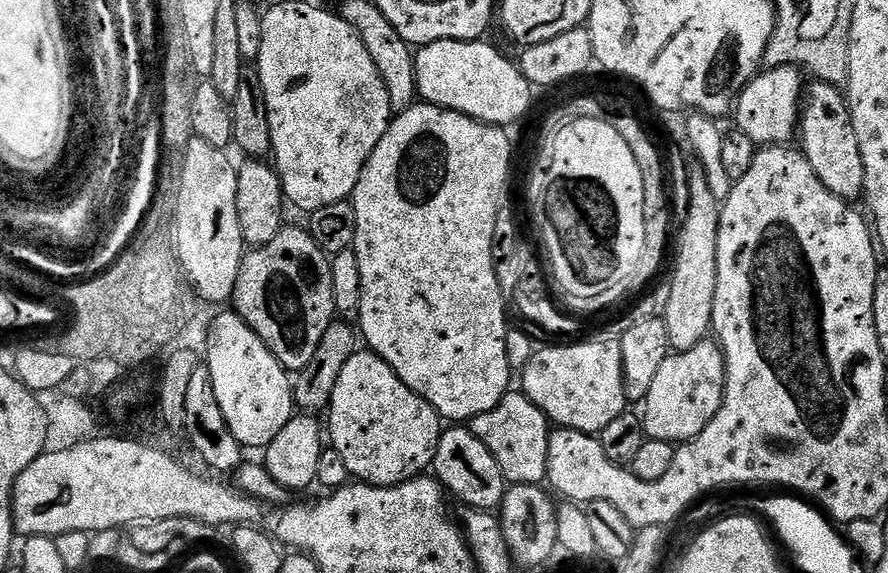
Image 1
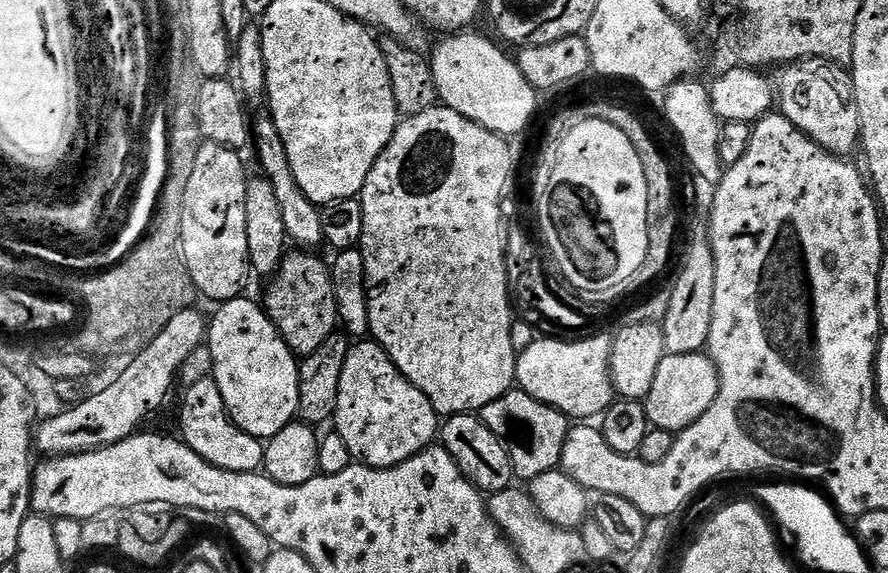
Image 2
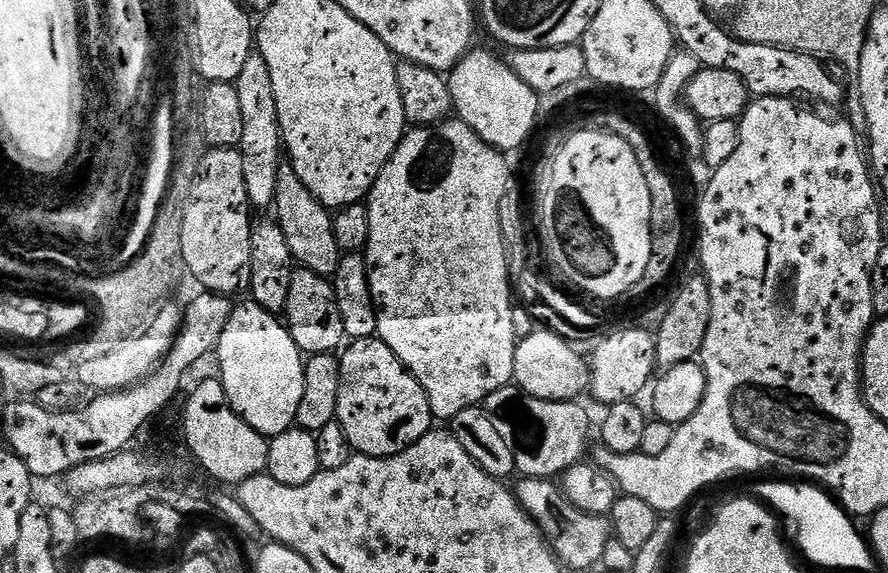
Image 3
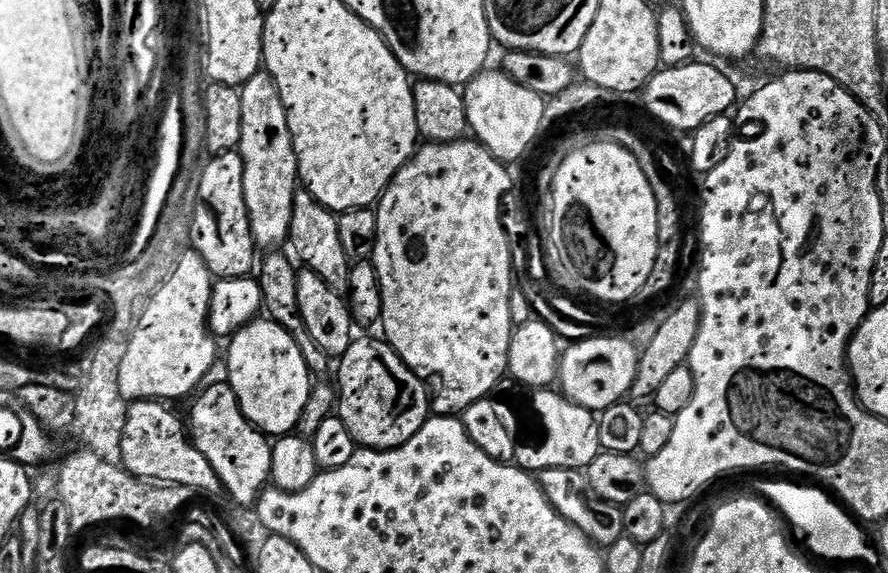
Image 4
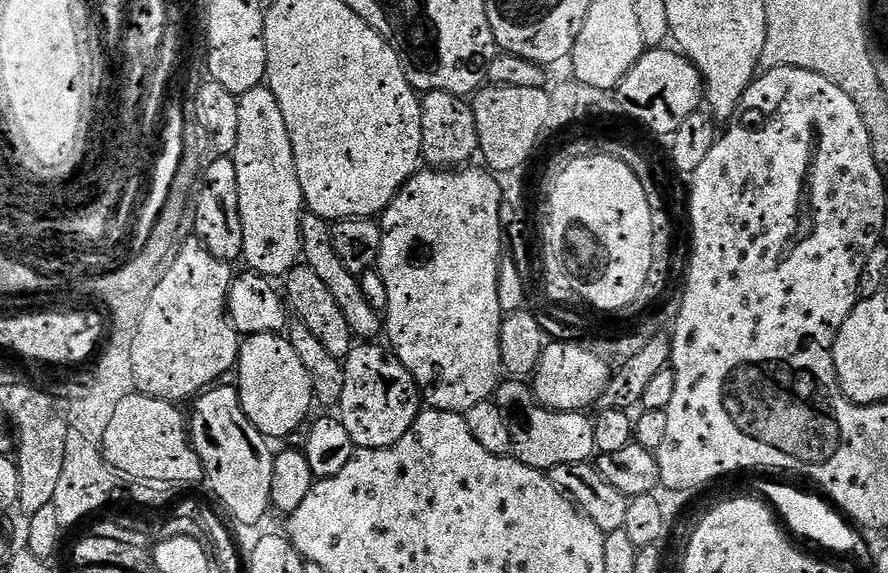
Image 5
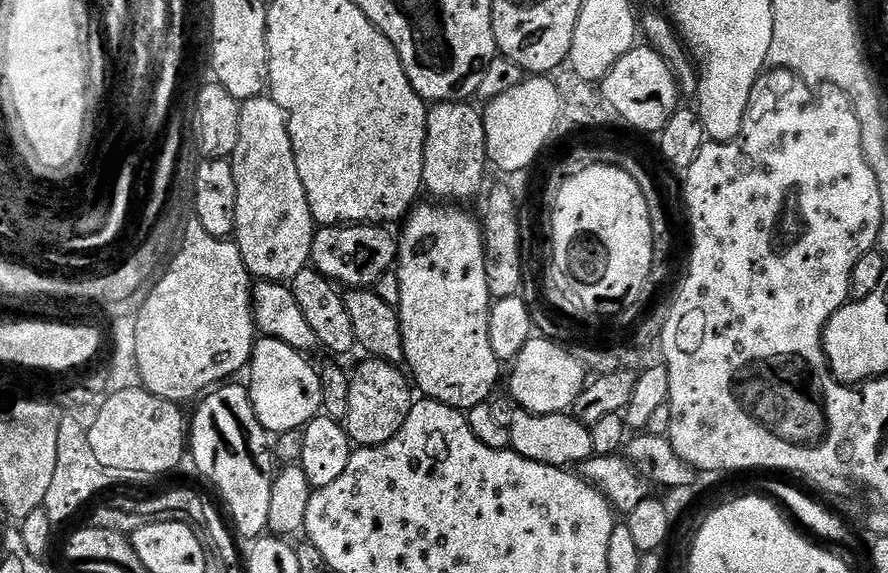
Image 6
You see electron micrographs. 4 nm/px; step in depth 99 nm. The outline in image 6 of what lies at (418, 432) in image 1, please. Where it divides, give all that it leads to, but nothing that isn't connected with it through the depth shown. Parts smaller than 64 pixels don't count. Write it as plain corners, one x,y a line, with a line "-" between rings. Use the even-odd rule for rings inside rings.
364,358
350,376
350,414
346,421
349,440
361,448
373,448
390,442
402,430
414,403
410,380
395,364
-
404,376
405,377
404,377
-
408,384
409,388
408,389
-
412,392
413,396
412,396

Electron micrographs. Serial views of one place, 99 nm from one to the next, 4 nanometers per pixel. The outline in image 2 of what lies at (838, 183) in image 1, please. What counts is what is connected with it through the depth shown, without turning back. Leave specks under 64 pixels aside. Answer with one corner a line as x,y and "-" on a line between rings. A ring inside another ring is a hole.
814,58
793,60
777,67
774,92
778,97
779,115
785,116
799,132
805,132
818,146
833,156
847,157
860,143
858,102
852,93
851,75
832,60

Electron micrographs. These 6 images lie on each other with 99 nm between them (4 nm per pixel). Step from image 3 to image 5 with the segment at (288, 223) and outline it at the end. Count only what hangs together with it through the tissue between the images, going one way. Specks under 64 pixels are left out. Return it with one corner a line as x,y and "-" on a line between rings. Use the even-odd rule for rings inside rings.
311,214
301,215
300,218
300,250
303,263
310,265
322,278
322,283
329,288
334,302
338,302
342,314
346,318
346,326
350,326
353,337
376,338
382,332
382,316
376,312
370,302
366,302
366,294
362,294
359,279
352,275
346,266
342,266
342,258
338,258
338,250
334,250
332,241
332,224
321,216

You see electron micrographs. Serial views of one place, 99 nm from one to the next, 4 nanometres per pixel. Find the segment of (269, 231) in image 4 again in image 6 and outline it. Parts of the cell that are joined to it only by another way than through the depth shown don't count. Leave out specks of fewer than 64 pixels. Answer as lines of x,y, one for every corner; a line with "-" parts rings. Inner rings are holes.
271,95
255,96
240,105
238,146
230,157
234,170
234,186
238,189
236,207
236,231
234,239
240,248
249,273
256,280
290,282
298,270
309,267
312,259
312,239
316,236
317,223
312,218
310,202
298,174
298,162
294,162
294,146
288,133
288,115
272,100

